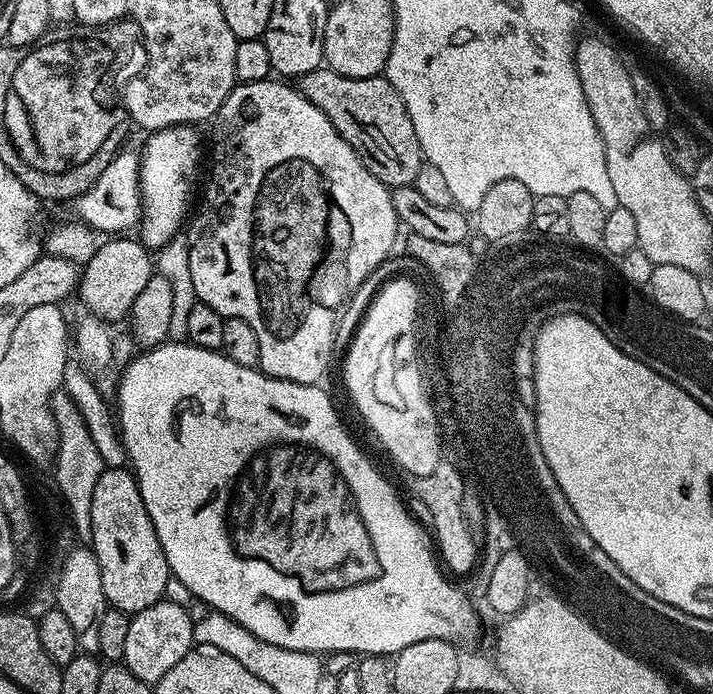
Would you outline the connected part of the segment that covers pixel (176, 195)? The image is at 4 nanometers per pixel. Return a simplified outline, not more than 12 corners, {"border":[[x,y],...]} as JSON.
{"border":[[151,133],[138,239],[166,246],[189,219],[200,136]]}

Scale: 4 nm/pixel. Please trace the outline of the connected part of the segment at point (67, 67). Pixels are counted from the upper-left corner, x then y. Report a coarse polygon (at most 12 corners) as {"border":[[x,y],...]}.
{"border":[[135,20],[25,51],[6,98],[18,154],[94,158],[115,86],[148,62]]}

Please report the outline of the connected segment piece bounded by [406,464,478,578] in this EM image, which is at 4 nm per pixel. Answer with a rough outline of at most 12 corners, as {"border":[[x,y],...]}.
{"border":[[456,464],[411,477],[407,507],[460,578],[478,564]]}

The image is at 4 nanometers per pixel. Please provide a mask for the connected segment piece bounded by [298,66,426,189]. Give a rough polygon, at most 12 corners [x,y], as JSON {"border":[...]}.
{"border":[[321,66],[298,91],[389,189],[426,163],[387,75]]}

